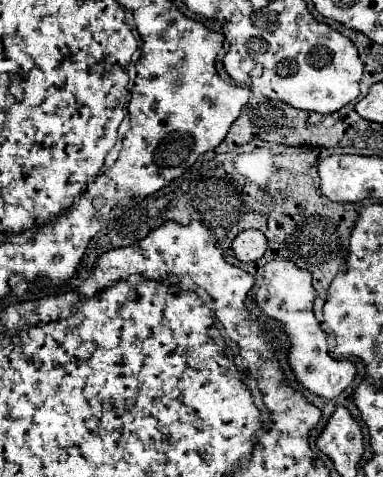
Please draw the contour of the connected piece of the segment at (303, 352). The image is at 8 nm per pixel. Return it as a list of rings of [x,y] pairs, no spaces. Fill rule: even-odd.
[[[276,258],[264,266],[264,280],[256,292],[256,302],[264,310],[264,314],[282,322],[284,330],[290,336],[288,360],[294,370],[294,376],[302,386],[322,398],[338,398],[356,378],[356,364],[334,360],[328,354],[326,334],[320,330],[318,320],[314,318],[314,286],[312,274],[304,268],[298,268],[294,262],[286,258]]]

